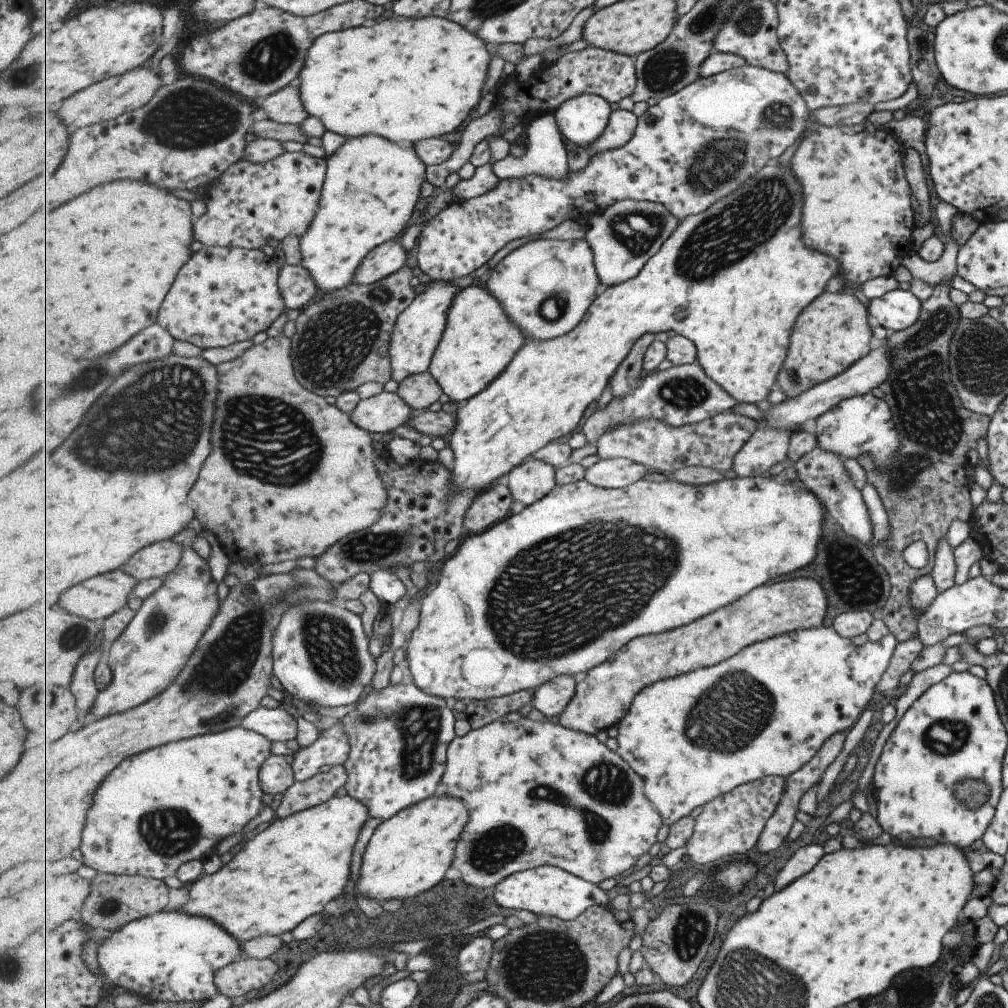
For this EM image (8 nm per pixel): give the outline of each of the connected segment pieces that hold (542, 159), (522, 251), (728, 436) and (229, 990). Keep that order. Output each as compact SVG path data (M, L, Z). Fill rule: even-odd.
M543 112L543 115L535 116L526 127L525 138L527 143L526 153L521 157L513 157L508 154L504 159L491 164L491 170L499 180L511 180L511 178L529 178L529 176L543 176L553 180L565 180L571 170L567 162L567 146L565 138L553 112Z
M587 238L525 243L505 256L487 280L489 292L507 308L507 316L519 324L529 341L558 339L574 331L598 298L597 286L602 283Z
M731 411L681 428L675 428L675 426L661 422L661 420L637 420L635 424L623 424L623 426L613 428L611 432L605 432L600 440L597 440L595 446L600 459L631 459L649 466L652 471L656 470L657 473L670 474L690 466L709 467L724 473L727 470L734 470L735 458L760 426L761 424L756 420Z
M243 956L233 964L218 971L215 984L219 993L227 997L245 996L253 990L265 988L277 974L277 962Z

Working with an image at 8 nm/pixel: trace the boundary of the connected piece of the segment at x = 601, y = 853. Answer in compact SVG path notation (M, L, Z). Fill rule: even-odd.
M521 717L514 722L493 721L487 726L471 729L467 736L456 736L454 742L450 744L447 770L446 774L443 775L442 783L443 788L446 790L444 794L463 800L467 804L467 808L470 809L471 814L470 823L467 824L462 838L459 839L452 866L459 870L461 878L465 883L480 888L497 886L508 876L514 875L519 871L539 868L543 865L553 865L565 869L595 884L601 884L603 880L609 880L610 878L615 879L619 876L625 876L634 870L637 860L643 854L649 854L648 852L651 850L651 846L657 842L657 834L659 834L659 830L661 830L661 826L664 824L662 813L647 797L643 777L639 776L639 773L635 772L635 769L631 768L621 758L621 754L609 750L605 743L597 740L597 736L565 728L565 726L553 722L553 720L534 721Z

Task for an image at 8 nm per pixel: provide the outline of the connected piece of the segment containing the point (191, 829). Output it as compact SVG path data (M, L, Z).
M245 727L170 742L125 760L95 794L77 859L97 872L161 879L175 876L186 862L203 860L221 840L241 833L263 810L260 771L271 756L271 740Z

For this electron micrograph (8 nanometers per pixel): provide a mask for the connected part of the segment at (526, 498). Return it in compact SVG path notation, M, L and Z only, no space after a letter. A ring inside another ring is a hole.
M529 460L508 474L509 488L515 500L526 507L545 498L557 486L557 471L542 460Z

